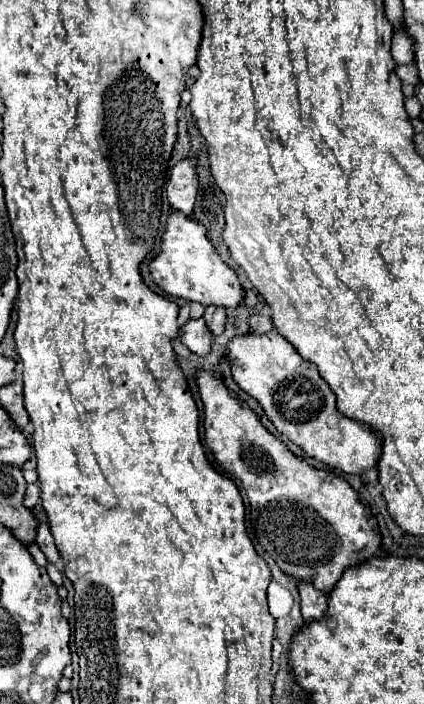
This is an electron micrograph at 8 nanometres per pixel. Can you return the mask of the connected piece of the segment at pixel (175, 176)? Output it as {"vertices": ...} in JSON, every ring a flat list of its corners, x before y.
{"vertices":[[197,157,181,159,173,169,167,181,167,197,175,211,191,215,199,191,197,181]]}

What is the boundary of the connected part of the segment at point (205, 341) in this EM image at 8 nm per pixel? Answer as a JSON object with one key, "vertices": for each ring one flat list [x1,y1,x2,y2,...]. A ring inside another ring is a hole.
{"vertices":[[189,319,181,329,181,343,195,355,207,355,211,351,213,335,205,327,203,319,197,319,197,321]]}

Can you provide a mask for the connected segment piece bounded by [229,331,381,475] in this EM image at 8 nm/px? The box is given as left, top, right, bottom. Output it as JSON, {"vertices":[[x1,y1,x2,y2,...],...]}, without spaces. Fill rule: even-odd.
{"vertices":[[277,331,269,335,241,335,229,343,229,361,235,383,259,401,275,429,287,435,309,457,349,475,359,475,377,465,381,437,369,425,345,417,335,405,335,393,327,387,317,367,305,361]]}

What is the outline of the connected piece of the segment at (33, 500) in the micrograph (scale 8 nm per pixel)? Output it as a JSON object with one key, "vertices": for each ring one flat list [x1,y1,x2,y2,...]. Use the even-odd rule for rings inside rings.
{"vertices":[[28,484,25,491,25,505,29,507,29,509,35,507,37,505,37,501,40,498,40,489,36,484]]}

